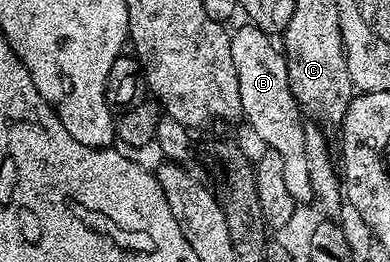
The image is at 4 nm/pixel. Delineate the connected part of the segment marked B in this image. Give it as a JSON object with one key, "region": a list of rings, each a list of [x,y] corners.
{"region":[[[246,25],[232,32],[229,44],[235,61],[235,73],[239,73],[239,97],[244,122],[253,126],[253,131],[265,142],[270,151],[283,157],[283,178],[287,190],[298,205],[314,202],[311,185],[311,165],[307,157],[305,140],[306,124],[301,123],[303,111],[292,95],[289,70],[285,64],[282,48],[259,28]]]}

